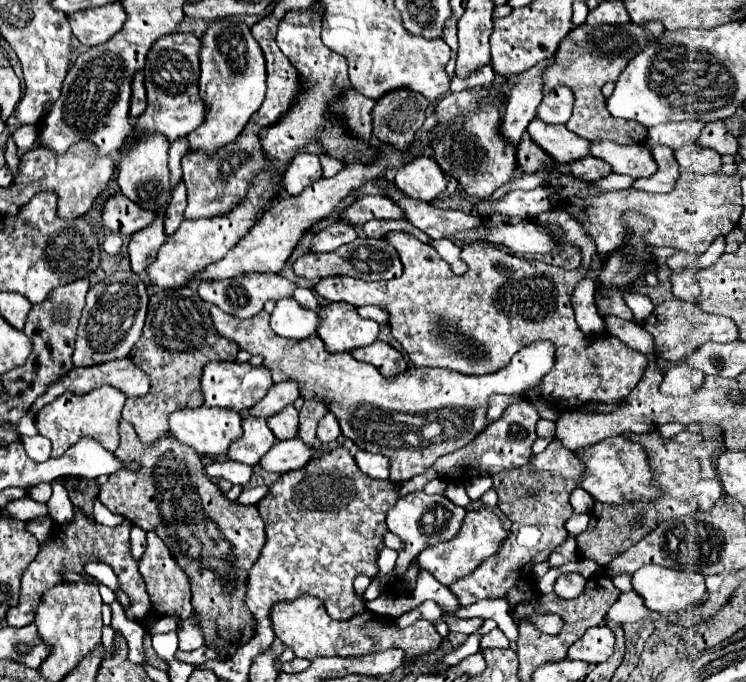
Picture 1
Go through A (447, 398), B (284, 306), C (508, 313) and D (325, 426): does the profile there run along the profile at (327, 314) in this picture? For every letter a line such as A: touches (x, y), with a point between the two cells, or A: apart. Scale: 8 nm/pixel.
A: touches (327, 348)
B: touches (319, 320)
C: touches (343, 301)
D: apart

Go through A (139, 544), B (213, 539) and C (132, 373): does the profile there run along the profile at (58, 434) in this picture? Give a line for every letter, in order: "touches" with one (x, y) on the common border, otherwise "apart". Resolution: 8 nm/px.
A: apart
B: touches (119, 436)
C: touches (84, 393)

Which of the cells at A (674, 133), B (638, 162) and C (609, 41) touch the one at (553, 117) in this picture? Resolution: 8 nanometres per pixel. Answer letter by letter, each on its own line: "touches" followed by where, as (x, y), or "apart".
A: apart
B: apart
C: touches (572, 94)

